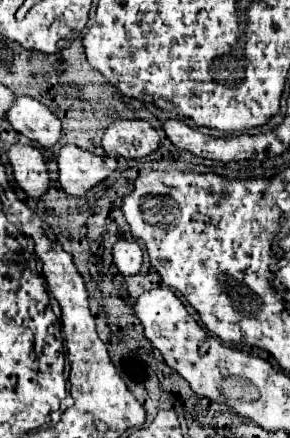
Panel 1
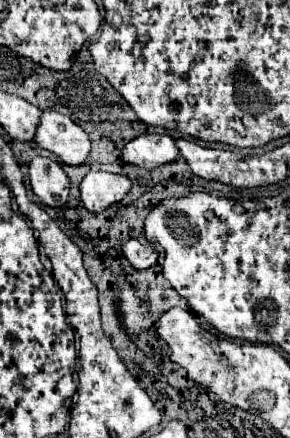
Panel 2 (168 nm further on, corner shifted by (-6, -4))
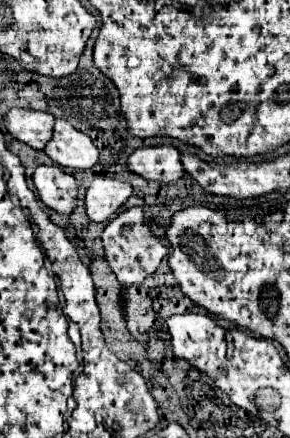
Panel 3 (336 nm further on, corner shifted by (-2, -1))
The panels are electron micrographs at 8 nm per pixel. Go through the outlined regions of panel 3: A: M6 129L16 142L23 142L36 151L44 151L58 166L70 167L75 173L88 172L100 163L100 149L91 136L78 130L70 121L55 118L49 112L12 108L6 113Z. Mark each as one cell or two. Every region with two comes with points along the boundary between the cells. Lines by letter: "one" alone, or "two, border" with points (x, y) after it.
A: two, border (56, 118), (54, 120), (52, 137), (46, 143), (44, 150)

